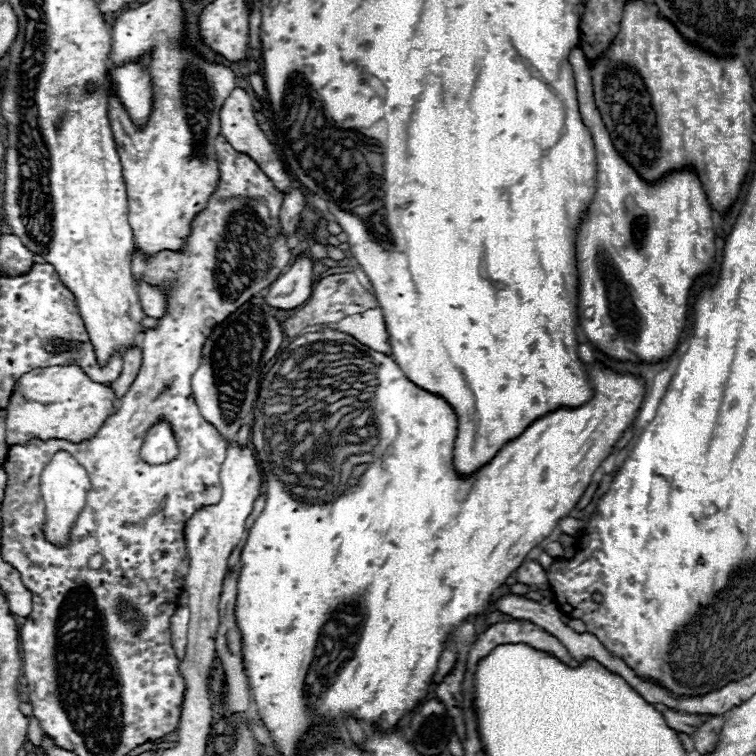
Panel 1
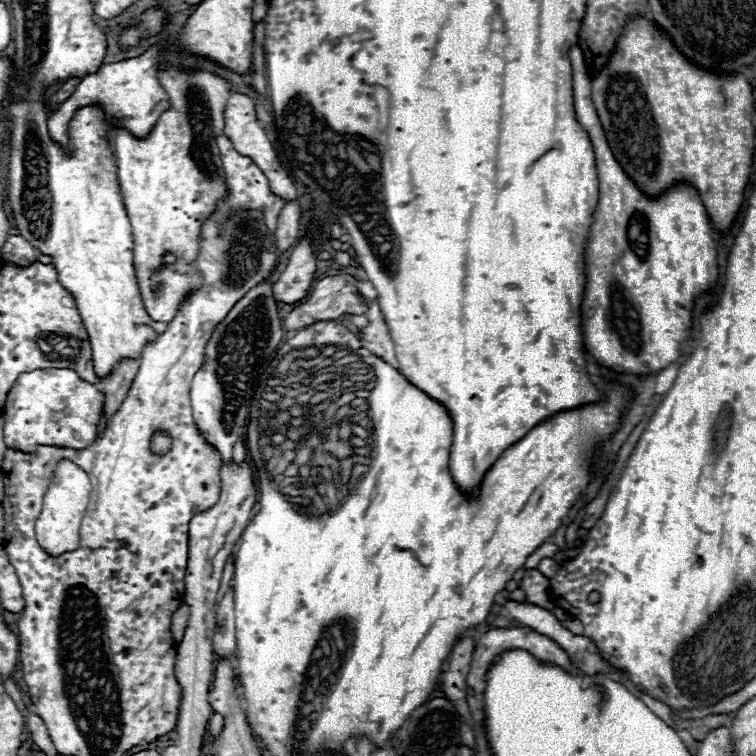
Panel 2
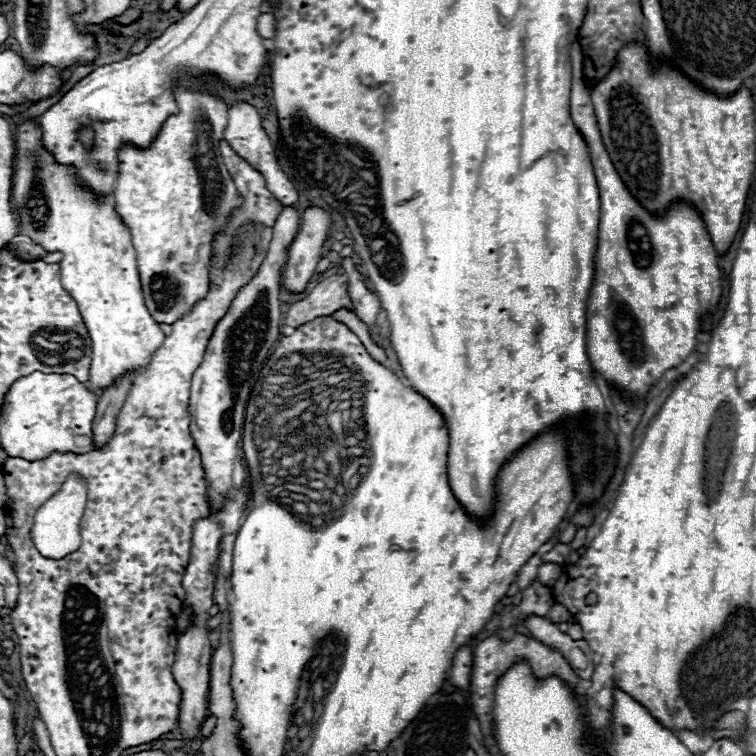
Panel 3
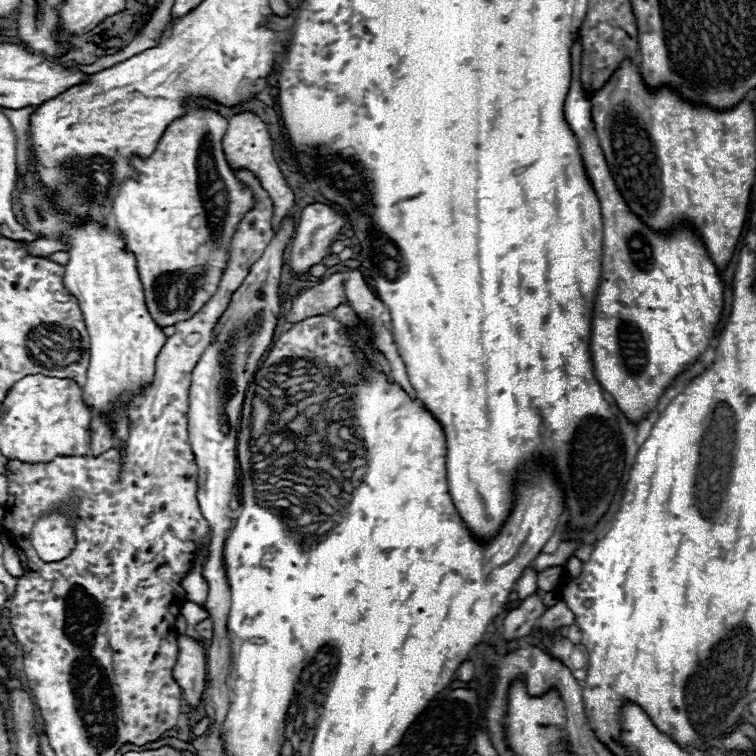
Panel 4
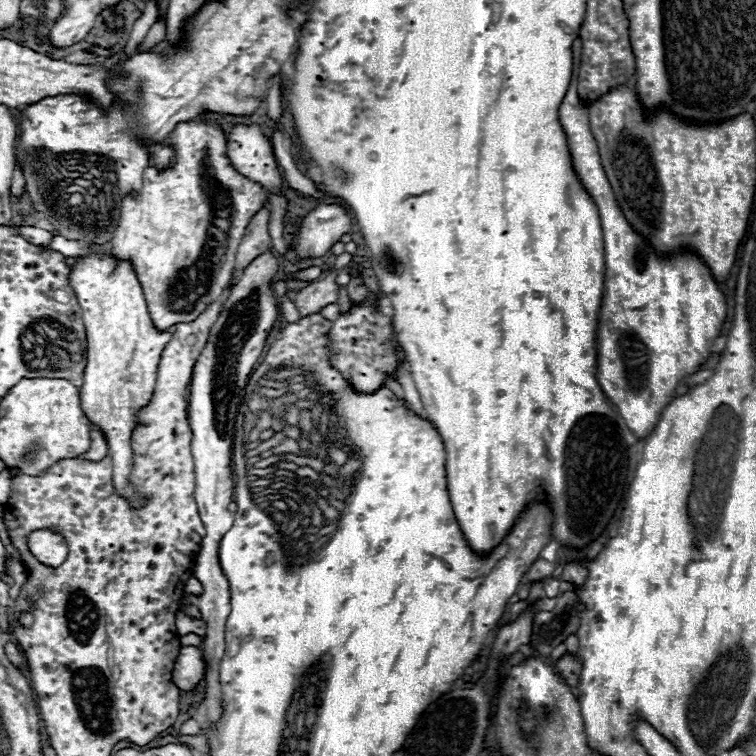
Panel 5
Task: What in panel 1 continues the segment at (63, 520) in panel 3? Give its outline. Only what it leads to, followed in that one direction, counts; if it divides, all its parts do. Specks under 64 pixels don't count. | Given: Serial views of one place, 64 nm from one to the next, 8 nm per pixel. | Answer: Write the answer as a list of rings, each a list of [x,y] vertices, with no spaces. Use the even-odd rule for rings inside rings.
[[[60,450],[50,458],[48,466],[44,468],[40,484],[42,484],[42,498],[44,498],[44,504],[46,504],[44,534],[52,544],[66,544],[70,526],[74,524],[76,516],[80,514],[80,510],[86,504],[86,492],[90,488],[88,474],[68,452]]]

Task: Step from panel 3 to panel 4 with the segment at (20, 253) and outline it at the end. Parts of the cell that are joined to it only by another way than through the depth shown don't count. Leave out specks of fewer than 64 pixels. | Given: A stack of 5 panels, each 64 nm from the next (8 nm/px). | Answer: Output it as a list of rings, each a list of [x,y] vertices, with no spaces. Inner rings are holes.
[[[34,240],[34,242],[24,242],[30,254],[40,254],[40,256],[50,256],[58,250],[66,250],[66,246],[58,240]]]

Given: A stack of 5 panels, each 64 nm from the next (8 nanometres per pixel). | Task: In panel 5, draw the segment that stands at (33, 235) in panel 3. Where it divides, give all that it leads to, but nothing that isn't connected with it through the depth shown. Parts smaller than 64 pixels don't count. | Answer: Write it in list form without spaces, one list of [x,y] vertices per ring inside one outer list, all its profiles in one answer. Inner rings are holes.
[[[88,246],[88,256],[78,256],[76,264],[70,268],[70,286],[76,292],[76,298],[82,308],[82,320],[86,326],[86,338],[88,338],[88,364],[84,370],[84,386],[80,388],[80,398],[84,406],[84,414],[88,414],[90,422],[100,428],[106,434],[108,440],[108,452],[114,462],[114,488],[120,496],[128,498],[134,506],[142,506],[142,502],[134,500],[134,490],[128,482],[130,470],[132,470],[132,430],[136,426],[134,414],[148,404],[152,398],[152,390],[156,384],[156,370],[160,362],[160,354],[170,342],[172,334],[160,332],[146,310],[146,300],[142,286],[136,278],[136,272],[130,264],[130,260],[116,260],[110,252],[106,252],[104,246]]]

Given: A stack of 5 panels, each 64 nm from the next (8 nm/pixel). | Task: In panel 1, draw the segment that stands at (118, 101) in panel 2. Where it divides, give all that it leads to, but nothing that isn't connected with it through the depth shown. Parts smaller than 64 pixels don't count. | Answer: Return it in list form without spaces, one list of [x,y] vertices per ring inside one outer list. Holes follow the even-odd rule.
[[[126,64],[122,68],[108,70],[110,80],[118,86],[116,94],[126,106],[132,122],[142,126],[152,108],[152,82],[142,64]]]

